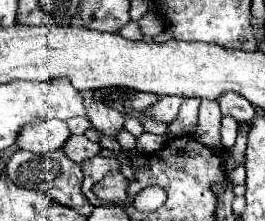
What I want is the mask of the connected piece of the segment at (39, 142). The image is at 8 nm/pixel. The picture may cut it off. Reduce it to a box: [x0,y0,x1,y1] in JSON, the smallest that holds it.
[17,118,71,154]

